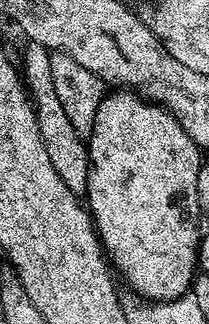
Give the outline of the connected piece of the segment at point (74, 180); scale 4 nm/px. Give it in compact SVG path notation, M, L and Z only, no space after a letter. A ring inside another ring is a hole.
M25 44L24 65L22 64L22 80L32 98L32 106L36 108L38 119L38 131L42 131L42 141L46 143L46 151L50 154L50 163L54 163L54 169L58 175L62 175L62 181L80 195L85 192L88 183L88 147L85 138L74 129L54 91L54 84L50 73L51 52L46 47Z

